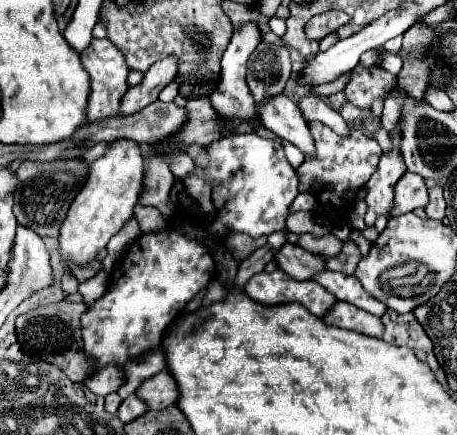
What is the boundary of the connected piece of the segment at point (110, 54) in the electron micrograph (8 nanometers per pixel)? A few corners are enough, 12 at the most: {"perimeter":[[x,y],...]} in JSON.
{"perimeter":[[110,40],[80,52],[92,80],[88,120],[114,116],[130,70]]}

